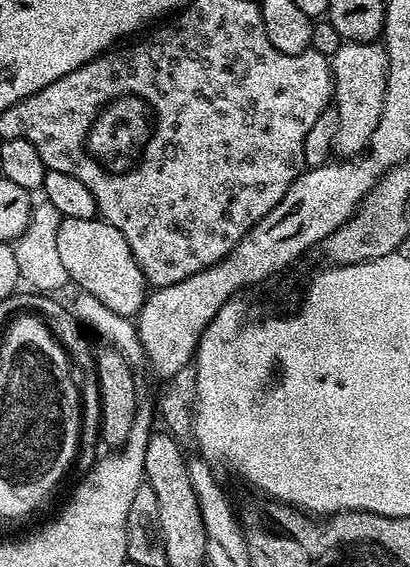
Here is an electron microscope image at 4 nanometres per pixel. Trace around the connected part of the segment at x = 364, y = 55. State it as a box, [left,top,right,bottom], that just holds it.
[331,42,389,157]

